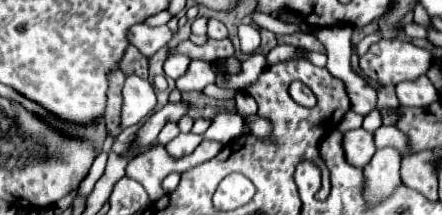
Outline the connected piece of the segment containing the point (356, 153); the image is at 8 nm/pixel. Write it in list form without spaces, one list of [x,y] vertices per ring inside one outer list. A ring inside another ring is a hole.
[[[363,128],[347,132],[343,146],[345,146],[347,162],[353,166],[359,166],[359,168],[367,166],[369,160],[373,158],[373,154],[377,152],[375,142],[373,142],[373,134]]]

